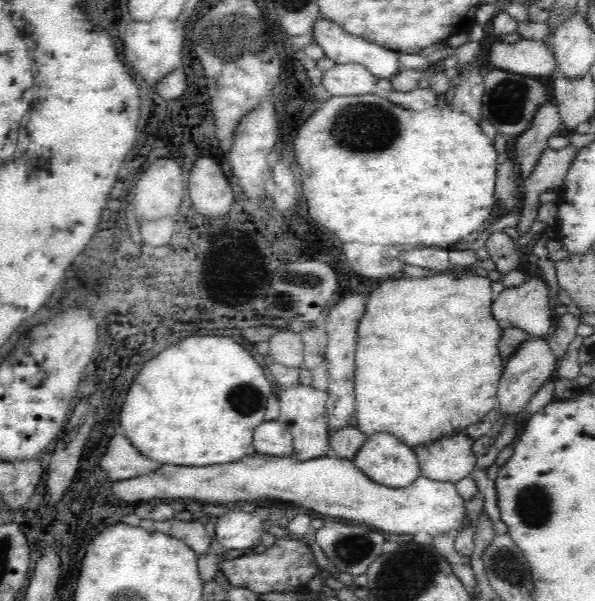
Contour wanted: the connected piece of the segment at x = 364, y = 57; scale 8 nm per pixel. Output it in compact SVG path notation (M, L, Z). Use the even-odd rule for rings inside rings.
M319 17L312 25L312 35L314 41L323 49L326 57L333 59L337 64L346 64L349 62L363 64L373 75L378 78L390 80L401 66L398 63L398 52L392 49L377 45L372 41L367 41L347 33L340 25L323 17Z

